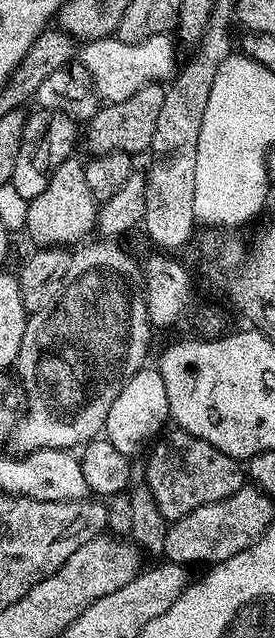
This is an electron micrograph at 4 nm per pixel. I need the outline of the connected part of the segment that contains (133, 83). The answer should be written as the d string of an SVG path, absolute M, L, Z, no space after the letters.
M162 33L153 35L141 43L125 43L115 35L102 37L96 41L86 42L82 46L81 61L83 57L83 63L87 67L85 68L86 74L90 77L94 90L104 102L124 101L129 99L129 95L137 95L137 91L141 91L141 87L145 87L149 83L167 83L175 76L177 61L175 65L175 41L173 38L175 37L171 33Z

